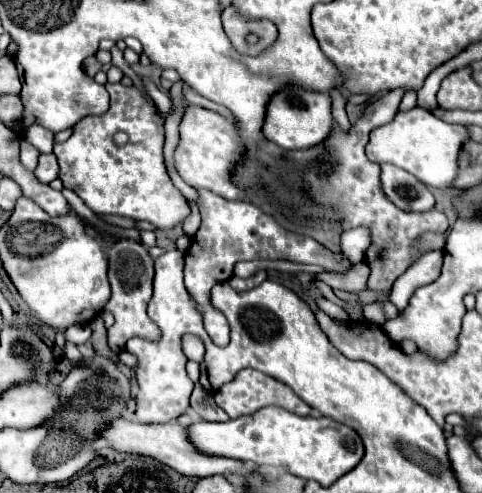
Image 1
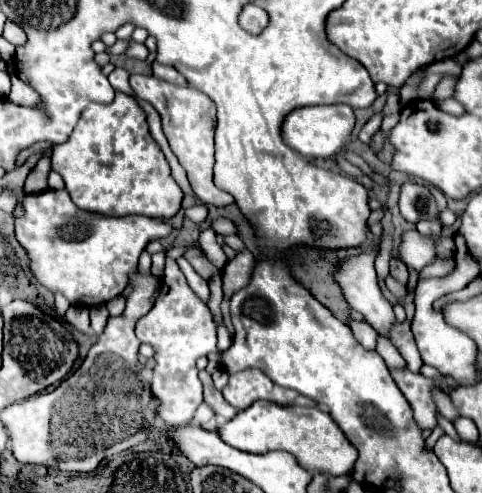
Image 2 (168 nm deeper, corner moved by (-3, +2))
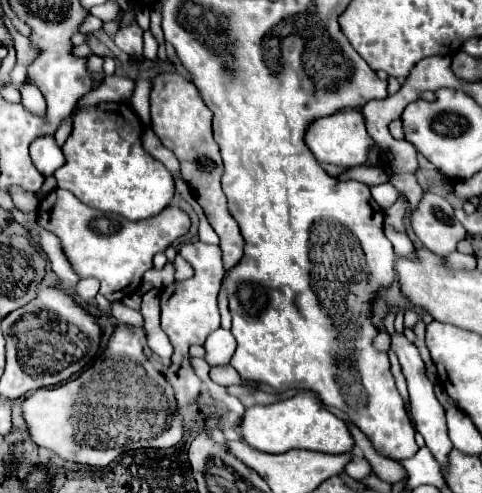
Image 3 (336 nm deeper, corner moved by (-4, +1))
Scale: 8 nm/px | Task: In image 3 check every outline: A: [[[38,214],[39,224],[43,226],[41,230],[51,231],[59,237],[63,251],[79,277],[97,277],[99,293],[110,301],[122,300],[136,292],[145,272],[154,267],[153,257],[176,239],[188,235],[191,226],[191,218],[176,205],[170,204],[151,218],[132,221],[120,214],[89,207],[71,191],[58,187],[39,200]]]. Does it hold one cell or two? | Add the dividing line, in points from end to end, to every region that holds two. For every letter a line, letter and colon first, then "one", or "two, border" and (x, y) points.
A: one

